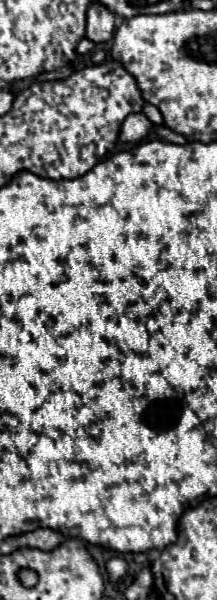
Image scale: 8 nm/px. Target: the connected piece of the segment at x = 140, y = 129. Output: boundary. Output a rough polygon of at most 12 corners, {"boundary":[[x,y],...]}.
{"boundary":[[131,113],[121,125],[119,139],[137,143],[151,131],[143,113]]}

